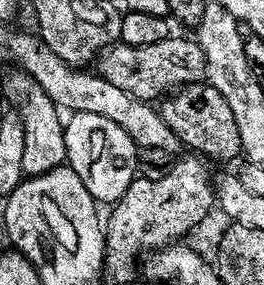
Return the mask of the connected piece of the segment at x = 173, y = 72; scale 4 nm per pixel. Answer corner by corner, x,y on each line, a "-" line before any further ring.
170,36
155,44
141,47
130,47
129,44
118,41
98,55
97,72
105,80
109,80
109,84
121,88
121,92
129,92
129,96
150,103
162,99
181,86
204,81
207,76
205,54
191,36

